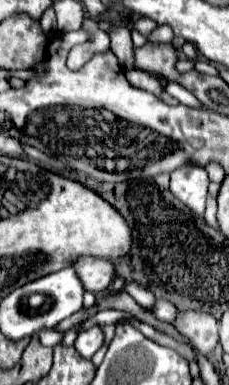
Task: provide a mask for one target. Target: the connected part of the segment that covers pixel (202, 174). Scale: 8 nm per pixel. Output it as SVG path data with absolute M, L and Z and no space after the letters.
M180 167L170 173L170 191L196 215L204 213L208 175L202 167Z

